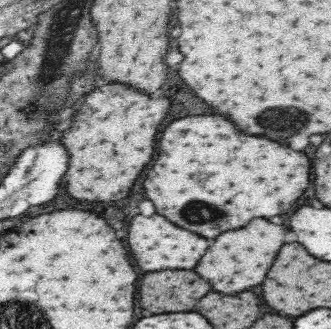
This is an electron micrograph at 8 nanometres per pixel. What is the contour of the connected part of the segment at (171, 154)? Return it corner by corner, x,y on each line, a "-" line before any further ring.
198,115
172,121
160,139
160,155
156,157
144,189
154,201
160,215
176,225
194,229
202,237
218,237
224,231
240,229
254,217
274,217
292,209
292,203
304,195
310,183
310,159
302,151
280,145
266,137
254,137
238,131
232,121
220,115

